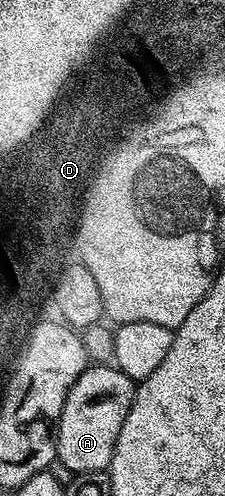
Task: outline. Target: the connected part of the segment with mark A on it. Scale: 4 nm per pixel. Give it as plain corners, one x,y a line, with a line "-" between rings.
92,364
70,386
60,419
54,425
56,459
79,474
102,472
111,465
114,446
118,442
118,430
126,422
126,414
136,395
136,384
122,370
107,364

